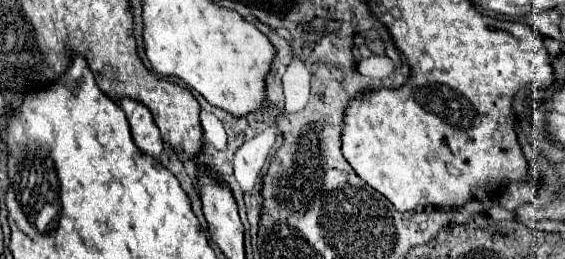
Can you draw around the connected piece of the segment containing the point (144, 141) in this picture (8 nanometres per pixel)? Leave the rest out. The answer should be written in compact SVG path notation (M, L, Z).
M121 99L121 107L125 109L127 113L127 119L129 119L129 125L131 125L131 135L133 135L133 141L135 145L149 157L159 157L161 151L163 151L163 139L159 135L159 129L157 125L153 123L153 117L151 117L151 111L135 101L135 99Z

